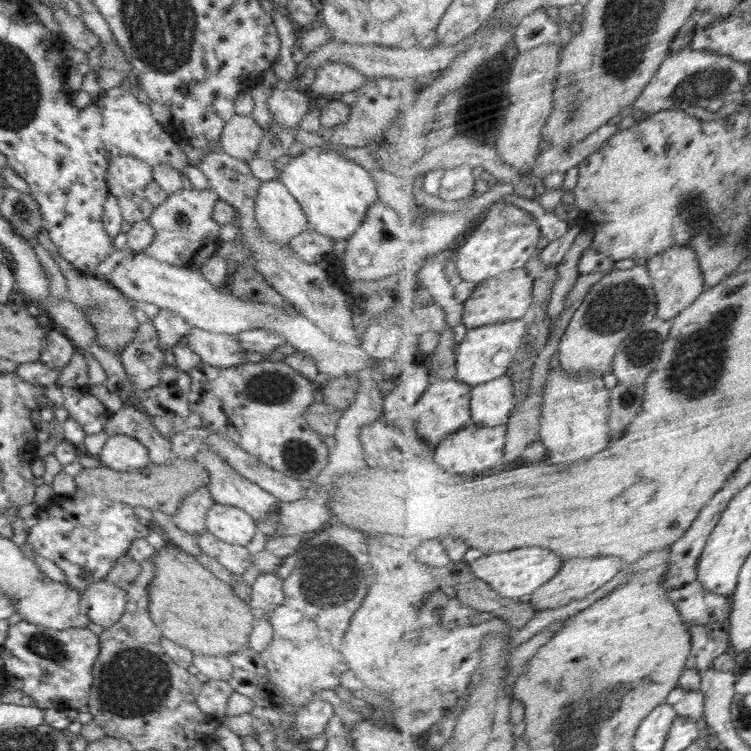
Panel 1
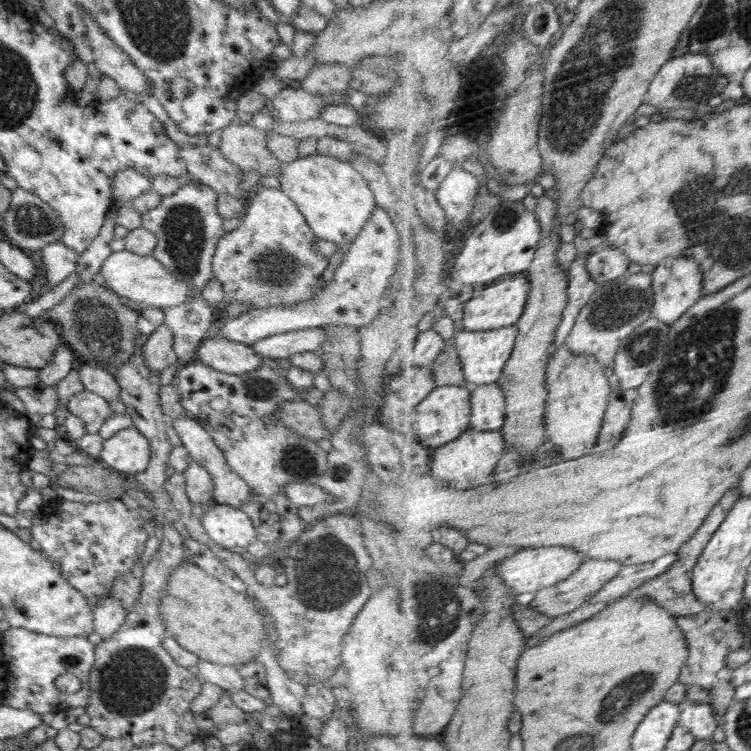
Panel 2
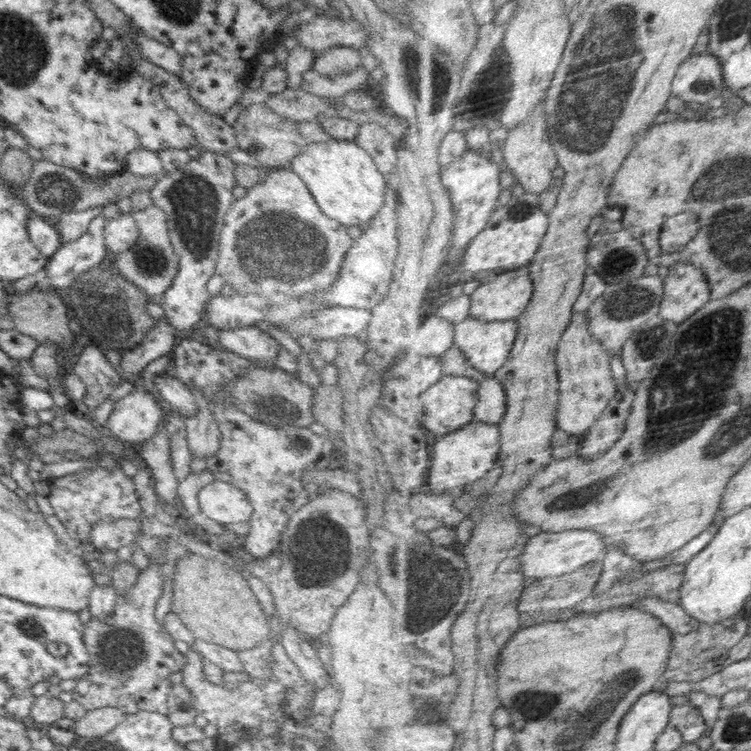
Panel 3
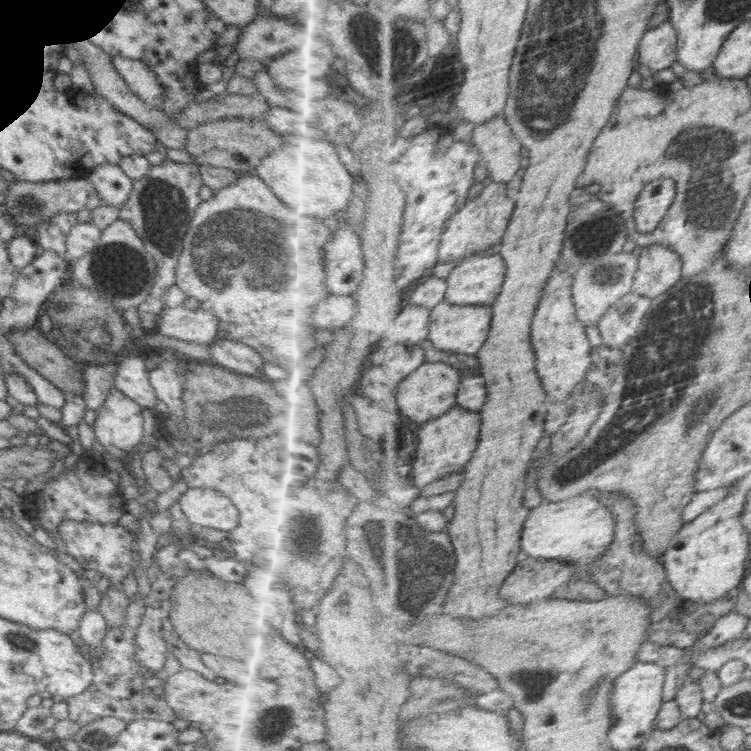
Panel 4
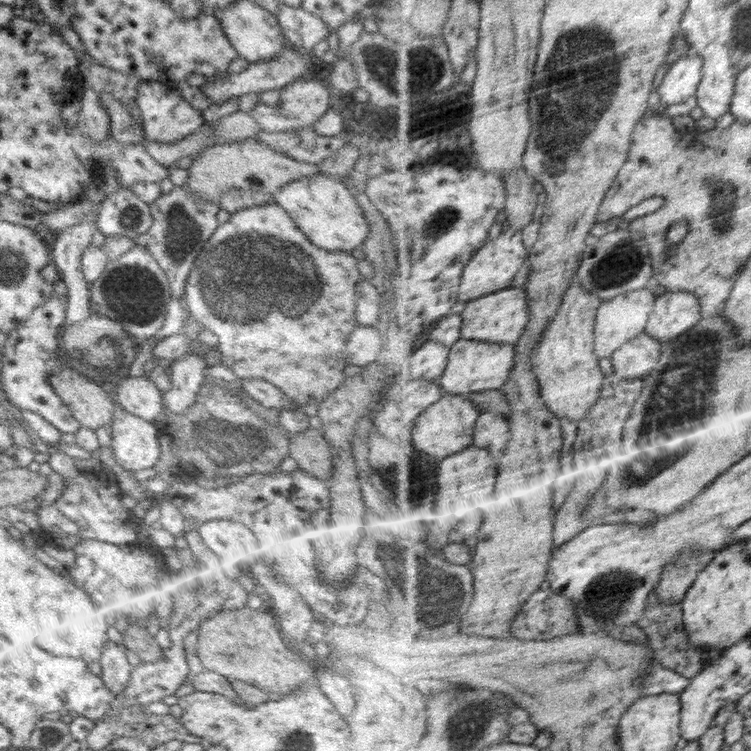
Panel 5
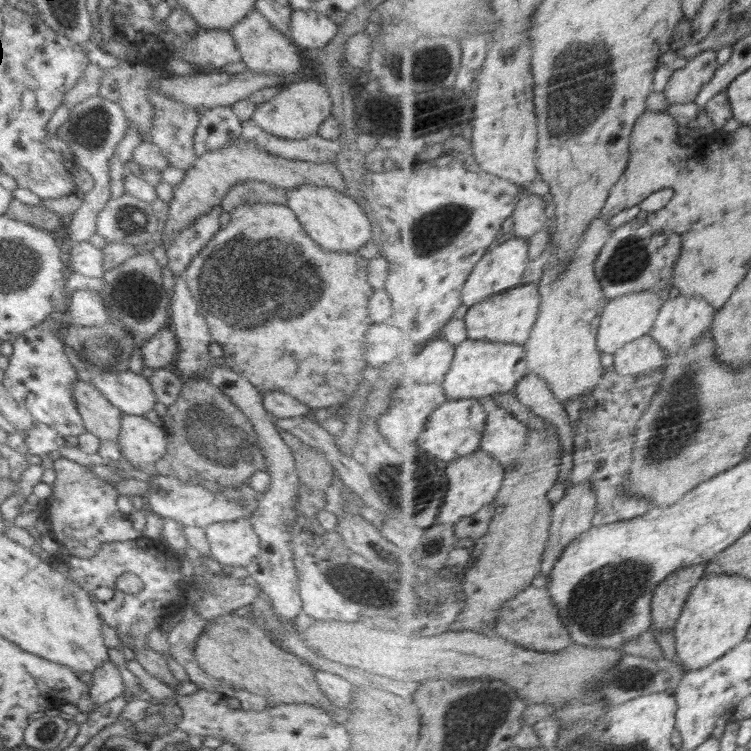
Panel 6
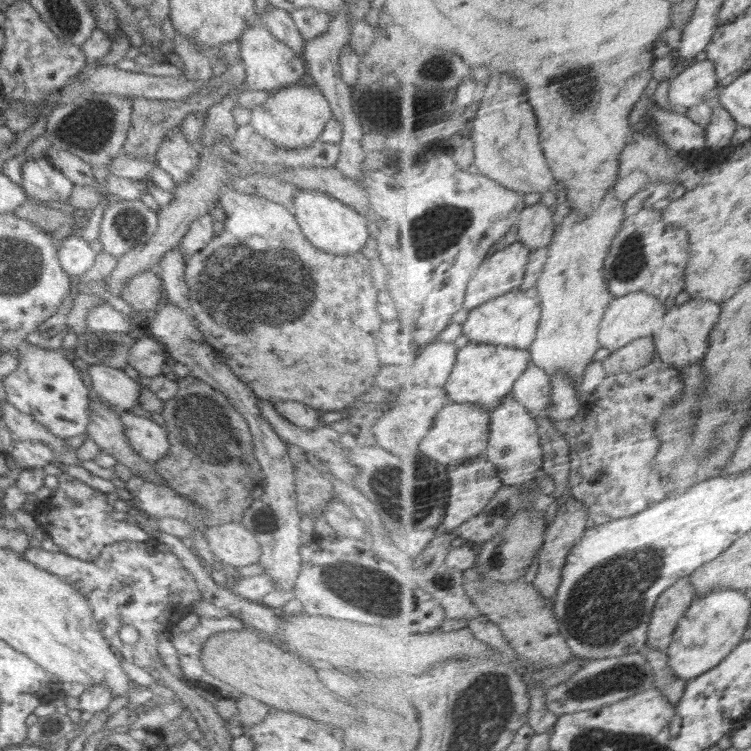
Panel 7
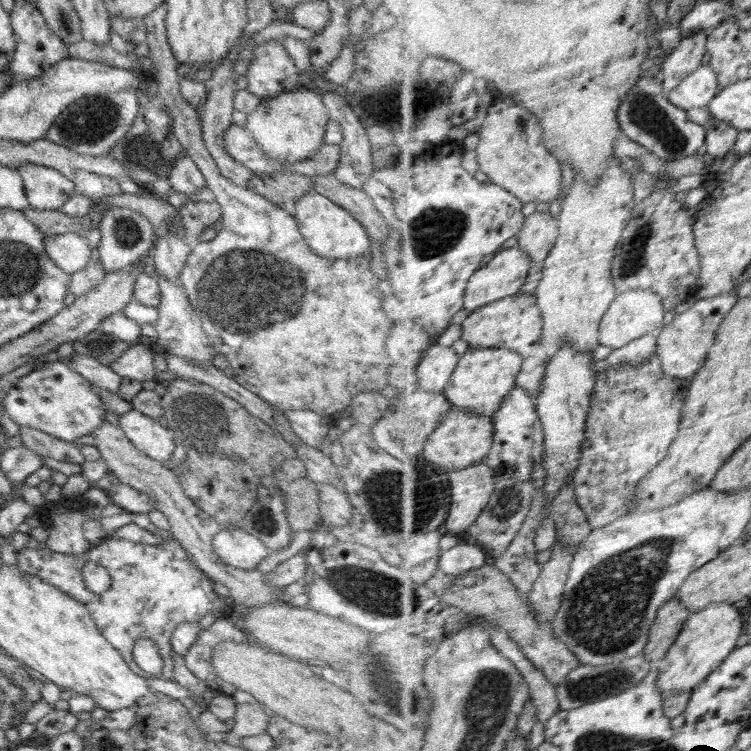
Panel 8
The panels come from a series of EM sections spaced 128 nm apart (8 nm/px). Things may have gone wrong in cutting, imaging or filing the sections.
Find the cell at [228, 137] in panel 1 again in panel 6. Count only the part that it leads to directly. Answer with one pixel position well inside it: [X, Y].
[204, 186]

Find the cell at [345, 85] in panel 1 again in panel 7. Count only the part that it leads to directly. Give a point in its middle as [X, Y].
[294, 117]

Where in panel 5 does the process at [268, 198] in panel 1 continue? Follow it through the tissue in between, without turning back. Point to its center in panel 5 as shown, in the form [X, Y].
[283, 310]

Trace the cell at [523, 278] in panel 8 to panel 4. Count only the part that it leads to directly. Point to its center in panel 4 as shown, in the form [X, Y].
[483, 224]

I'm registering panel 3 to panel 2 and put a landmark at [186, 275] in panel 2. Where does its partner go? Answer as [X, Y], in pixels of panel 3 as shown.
[196, 248]

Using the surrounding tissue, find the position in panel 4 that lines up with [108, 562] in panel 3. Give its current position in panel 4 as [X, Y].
[95, 572]

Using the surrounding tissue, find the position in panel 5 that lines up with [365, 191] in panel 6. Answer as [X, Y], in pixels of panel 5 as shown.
[361, 192]

